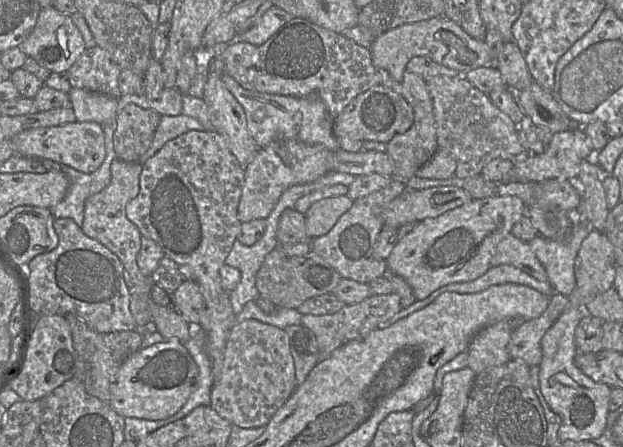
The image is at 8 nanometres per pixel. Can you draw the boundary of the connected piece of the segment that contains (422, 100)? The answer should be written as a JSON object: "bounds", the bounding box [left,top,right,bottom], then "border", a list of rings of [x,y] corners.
{"bounds":[378,69,437,183],"border":[[[378,69],[381,84],[401,95],[413,110],[413,124],[404,133],[394,135],[386,145],[386,152],[393,161],[394,171],[392,178],[397,178],[404,183],[415,176],[417,170],[424,165],[437,151],[437,135],[433,104],[426,87],[425,80],[416,73],[405,69],[401,81],[394,80],[388,71]]]}

